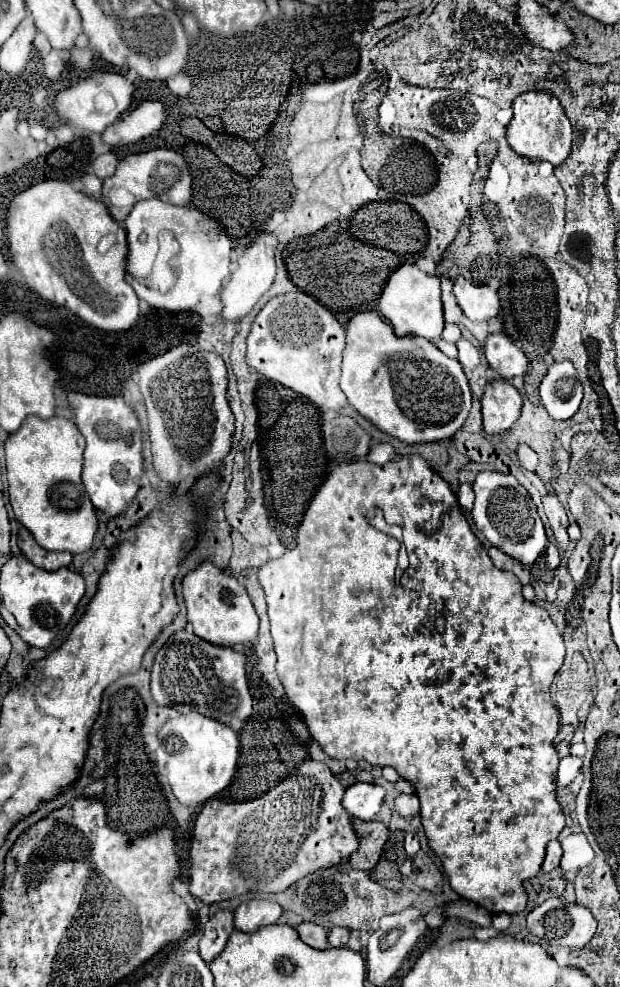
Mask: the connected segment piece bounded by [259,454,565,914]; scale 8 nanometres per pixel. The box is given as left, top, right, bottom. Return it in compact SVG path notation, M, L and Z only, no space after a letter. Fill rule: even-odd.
M419 454L391 460L385 466L363 460L339 464L328 473L319 492L309 502L305 516L298 528L297 546L285 552L285 556L265 562L259 570L259 582L265 588L269 606L271 636L277 654L277 676L283 684L287 700L302 714L313 740L319 742L321 750L327 756L343 760L367 760L371 766L393 766L403 780L411 782L415 794L421 800L421 822L429 840L429 848L443 862L449 884L457 894L461 894L461 898L479 904L485 910L491 910L491 914L497 914L499 910L507 914L521 912L527 904L523 880L535 876L541 870L547 842L555 840L565 826L565 816L559 802L555 800L555 774L559 758L553 748L553 738L559 726L559 710L549 698L553 676L561 668L565 656L561 632L551 622L547 610L535 606L533 602L527 602L521 596L521 584L515 574L503 572L493 566L487 548L479 548L481 542L471 532L471 526L457 502L457 494ZM377 509L383 512L388 524L397 524L405 529L405 546L409 548L410 564L399 582L395 579L397 540L365 522L365 514L371 514ZM437 616L443 616L447 620L443 636L433 630L433 622ZM419 628L431 630L431 636L421 634Z

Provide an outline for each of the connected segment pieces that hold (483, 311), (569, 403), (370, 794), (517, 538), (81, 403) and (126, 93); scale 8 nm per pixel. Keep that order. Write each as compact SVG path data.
M461 276L453 284L453 296L469 320L489 320L499 312L497 290L489 286L475 286Z
M561 360L549 366L547 376L539 386L539 396L549 416L555 420L569 420L577 412L583 398L583 386L571 360Z
M355 782L345 790L343 796L343 808L361 820L373 820L381 808L381 802L385 798L385 790L377 784L367 782Z
M479 472L473 482L475 490L475 508L471 512L475 526L485 534L485 538L501 548L511 558L521 564L533 564L547 546L547 536L543 522L537 514L537 508L529 492L511 476L501 472Z
M69 392L67 400L75 416L75 426L87 442L83 454L83 484L89 492L89 498L95 508L107 512L109 516L117 516L127 508L141 486L141 424L121 396L89 396L81 392Z
M97 72L91 74L87 80L59 92L53 104L59 116L63 116L67 122L81 126L89 132L101 134L103 128L107 128L107 124L113 124L129 108L131 96L133 96L133 86L127 82L125 76L115 72Z

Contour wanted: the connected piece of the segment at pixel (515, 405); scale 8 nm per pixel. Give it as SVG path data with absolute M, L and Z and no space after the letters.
M497 378L485 386L481 398L483 428L487 434L503 434L521 414L523 396L507 380Z

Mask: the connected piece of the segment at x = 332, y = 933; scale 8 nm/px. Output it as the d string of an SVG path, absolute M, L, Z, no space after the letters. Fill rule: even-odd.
M335 926L329 930L329 946L345 946L349 940L349 930Z

